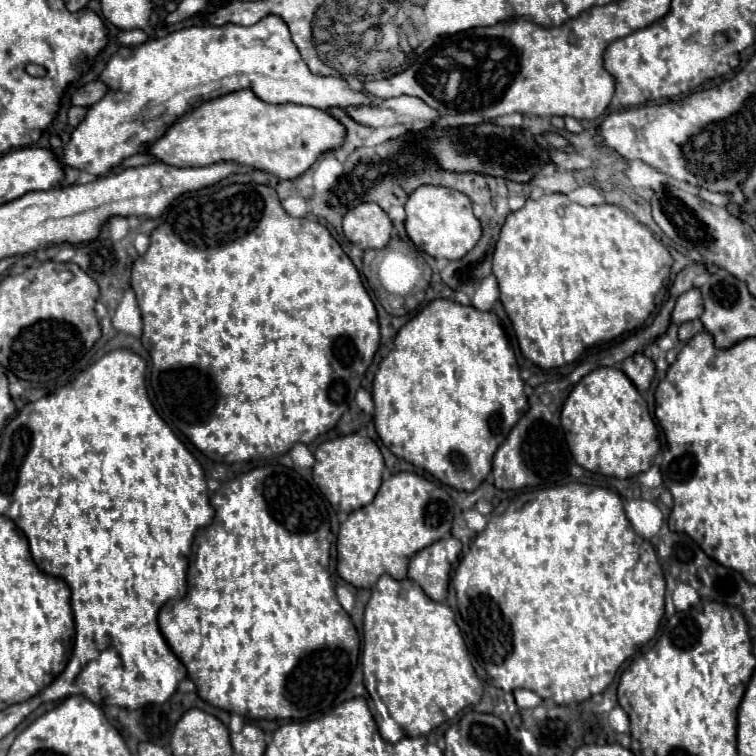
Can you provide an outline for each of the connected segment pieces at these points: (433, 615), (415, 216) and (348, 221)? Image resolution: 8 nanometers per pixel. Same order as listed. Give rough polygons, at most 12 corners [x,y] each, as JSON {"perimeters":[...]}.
{"perimeters":[[[381,576],[361,665],[387,742],[481,700],[453,610]],[[421,186],[405,230],[433,258],[459,260],[481,238],[471,200]],[[363,202],[343,218],[359,248],[383,248],[393,224],[379,204]]]}

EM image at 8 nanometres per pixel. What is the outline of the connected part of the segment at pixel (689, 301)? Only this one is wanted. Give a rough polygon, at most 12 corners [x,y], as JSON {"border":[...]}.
{"border":[[701,290],[677,298],[673,322],[683,324],[703,312]]}

